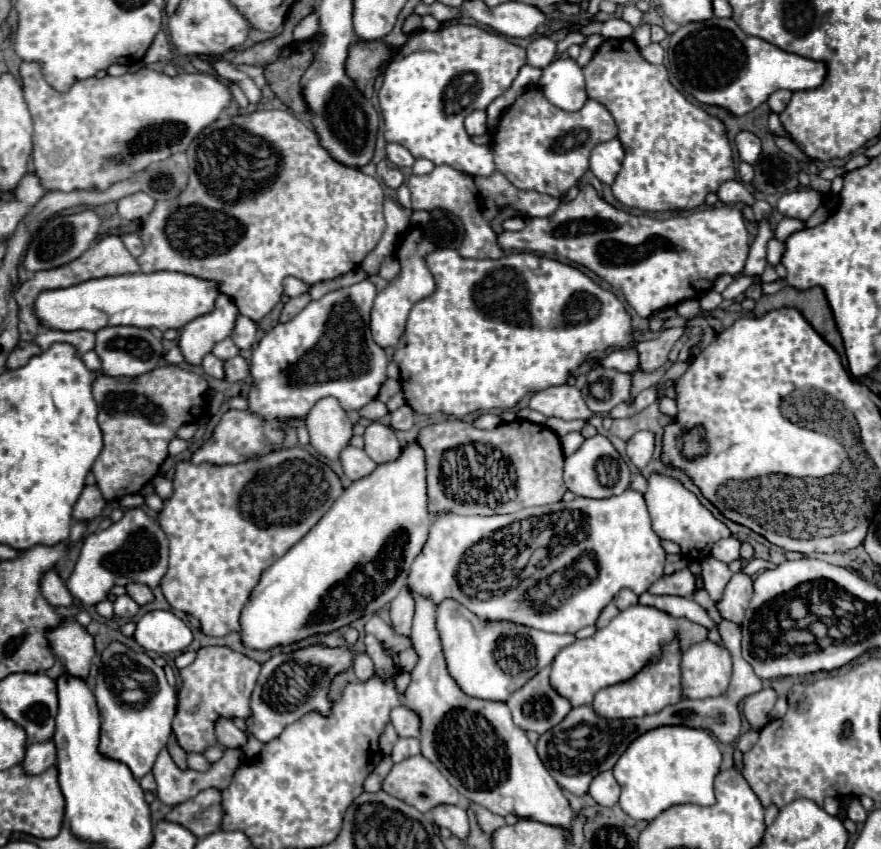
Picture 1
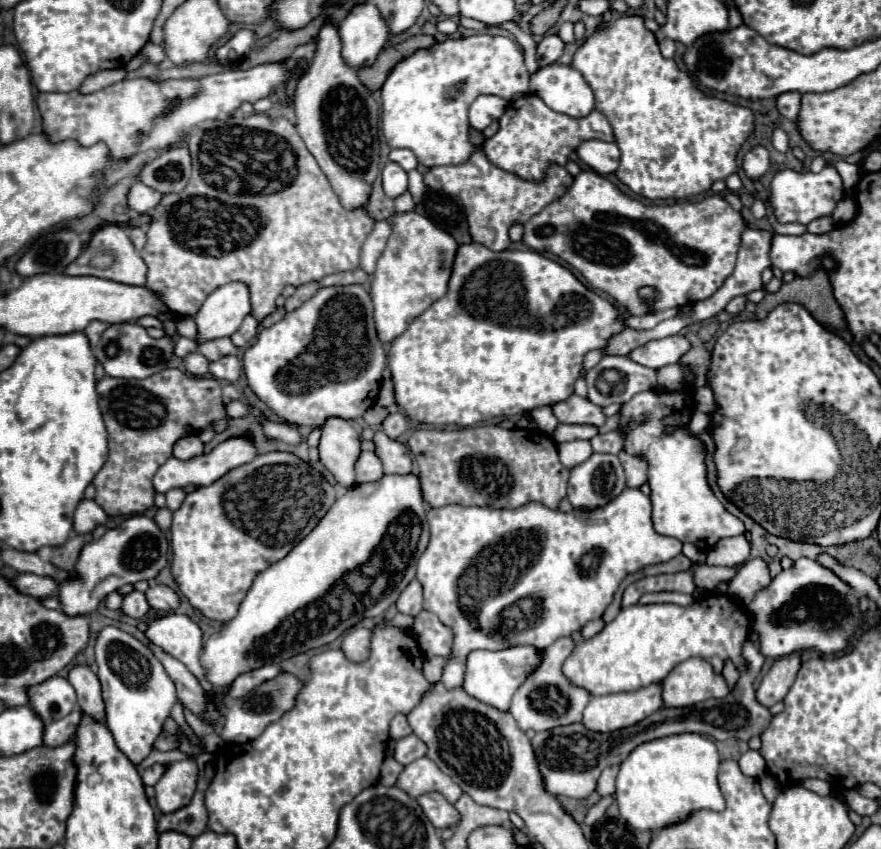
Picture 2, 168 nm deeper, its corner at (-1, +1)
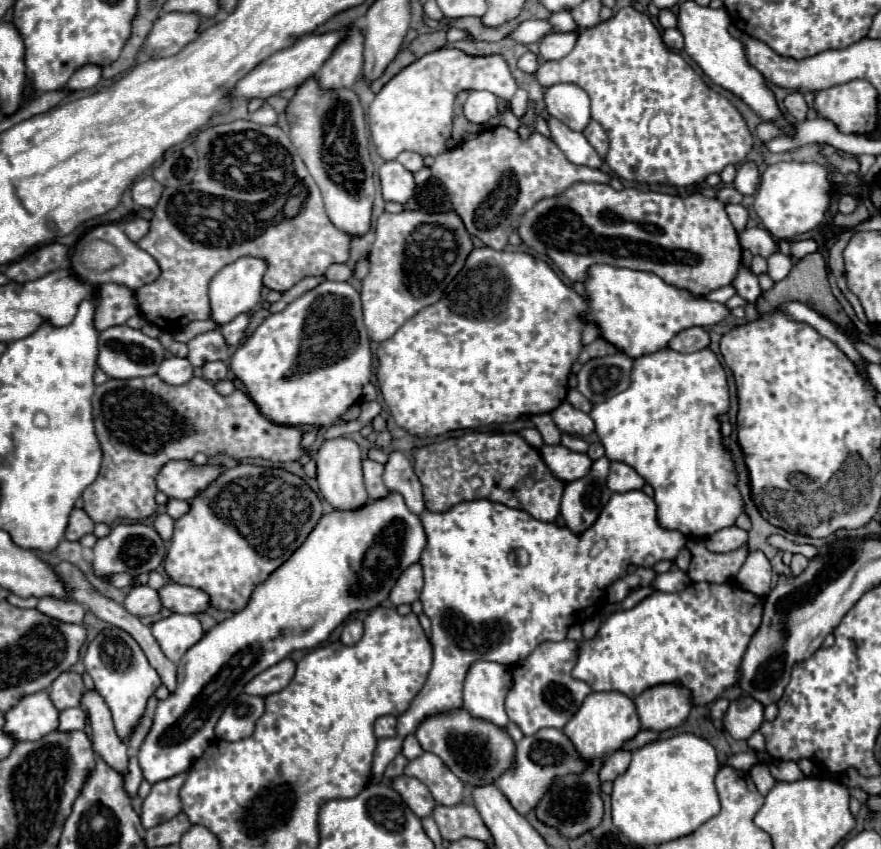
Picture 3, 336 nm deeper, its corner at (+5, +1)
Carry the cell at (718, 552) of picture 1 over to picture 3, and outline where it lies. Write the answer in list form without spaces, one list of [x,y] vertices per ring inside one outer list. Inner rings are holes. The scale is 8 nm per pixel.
[[[739,527],[721,529],[721,531],[717,531],[705,539],[707,549],[713,553],[729,553],[729,551],[739,549],[745,543],[747,543],[747,531],[743,531]]]

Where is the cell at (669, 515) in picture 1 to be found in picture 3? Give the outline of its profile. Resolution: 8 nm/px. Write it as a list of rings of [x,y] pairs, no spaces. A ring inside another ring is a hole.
[[[661,349],[653,355],[635,359],[633,383],[629,389],[605,403],[593,405],[589,415],[595,421],[595,431],[605,447],[607,459],[631,465],[653,487],[659,525],[669,531],[681,531],[685,537],[703,539],[725,527],[733,527],[735,519],[743,513],[743,499],[735,489],[733,461],[721,443],[719,421],[715,419],[727,409],[727,377],[715,353],[701,349],[685,355]]]

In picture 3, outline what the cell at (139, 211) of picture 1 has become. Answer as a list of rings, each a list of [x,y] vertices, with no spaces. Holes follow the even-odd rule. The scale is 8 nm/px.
[[[141,177],[133,183],[131,187],[133,191],[133,201],[139,205],[139,207],[155,207],[157,205],[157,199],[161,197],[161,183],[157,183],[155,179],[151,177]]]

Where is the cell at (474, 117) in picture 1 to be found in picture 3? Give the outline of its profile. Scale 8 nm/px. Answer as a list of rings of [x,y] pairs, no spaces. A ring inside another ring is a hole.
[[[471,91],[465,105],[463,105],[463,113],[471,123],[483,125],[489,119],[499,115],[497,97],[489,91]]]

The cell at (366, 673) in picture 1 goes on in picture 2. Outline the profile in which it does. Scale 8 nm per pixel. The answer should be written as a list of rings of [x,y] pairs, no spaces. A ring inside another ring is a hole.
[[[353,627],[345,633],[343,637],[343,653],[351,661],[365,661],[369,657],[369,641],[371,641],[371,631],[365,627]]]

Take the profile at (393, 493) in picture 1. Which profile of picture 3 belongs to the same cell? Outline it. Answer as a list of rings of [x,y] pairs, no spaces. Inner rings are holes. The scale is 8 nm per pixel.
[[[389,491],[387,497],[369,501],[357,509],[333,509],[325,513],[315,529],[307,535],[303,545],[253,589],[247,607],[231,615],[227,621],[217,623],[183,655],[177,671],[177,691],[165,701],[159,701],[153,727],[137,755],[143,777],[153,785],[181,771],[187,771],[191,763],[197,761],[215,739],[213,727],[217,719],[221,717],[223,709],[241,693],[241,687],[249,679],[253,679],[267,667],[287,659],[293,651],[321,645],[349,615],[379,607],[389,597],[401,573],[409,565],[419,561],[423,547],[425,531],[419,515],[411,513],[405,507],[405,501],[397,491]]]

